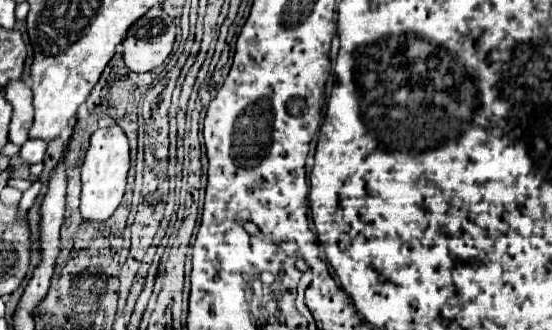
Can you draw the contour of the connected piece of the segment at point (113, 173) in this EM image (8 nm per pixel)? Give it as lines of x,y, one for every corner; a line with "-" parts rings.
119,126
101,128
101,130
93,132
91,146
89,146
89,150
85,154
85,162
81,166
81,182
83,182
81,216
83,216
83,220
107,220
115,212
115,208
121,204
123,194
125,194
129,166
131,166
129,140

